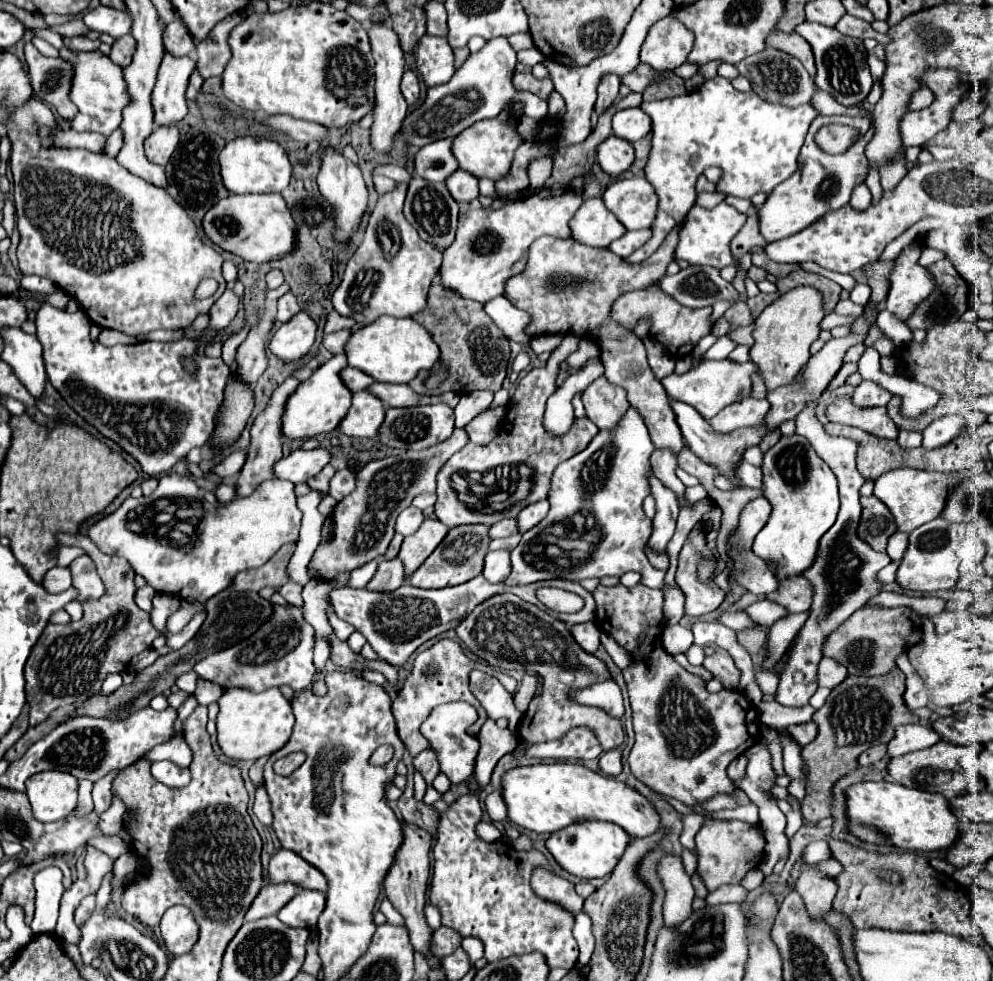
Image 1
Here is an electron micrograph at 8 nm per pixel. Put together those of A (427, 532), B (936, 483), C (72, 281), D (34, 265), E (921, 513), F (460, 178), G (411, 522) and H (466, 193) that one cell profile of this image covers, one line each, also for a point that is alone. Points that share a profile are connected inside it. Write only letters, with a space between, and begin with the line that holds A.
A
B E
C D
F H
G

